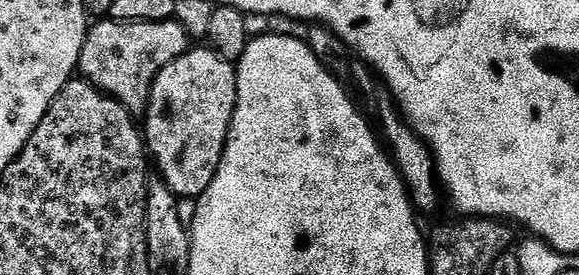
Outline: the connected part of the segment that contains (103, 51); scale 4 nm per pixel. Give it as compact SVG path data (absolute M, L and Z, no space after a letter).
M106 17L86 32L78 71L81 78L122 103L131 113L145 112L150 104L150 87L156 76L172 61L191 50L189 33L174 19L155 23L117 23Z

